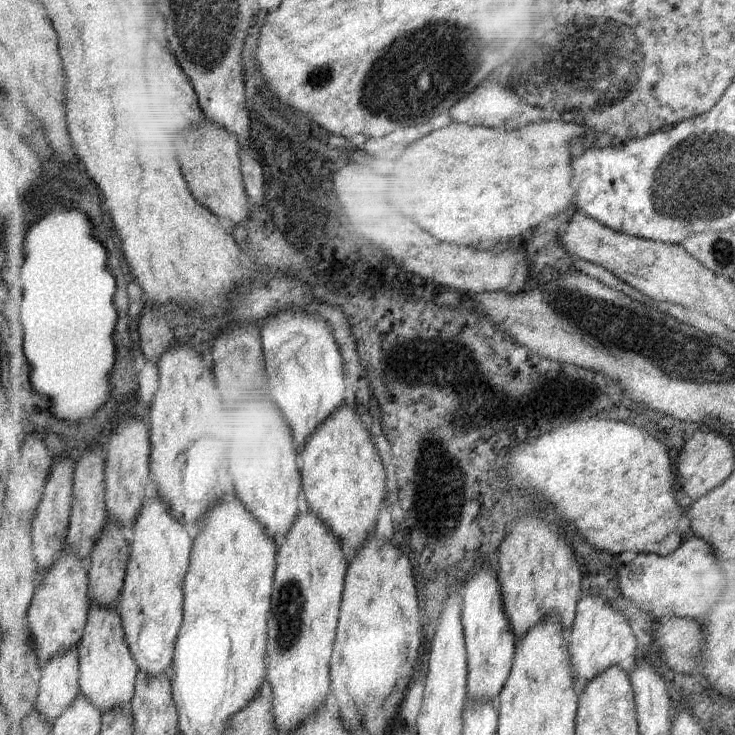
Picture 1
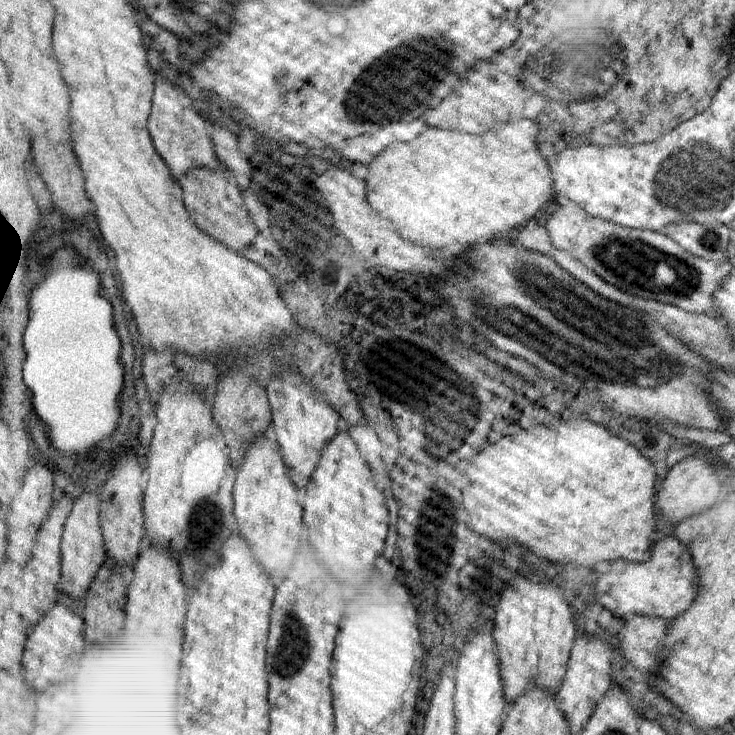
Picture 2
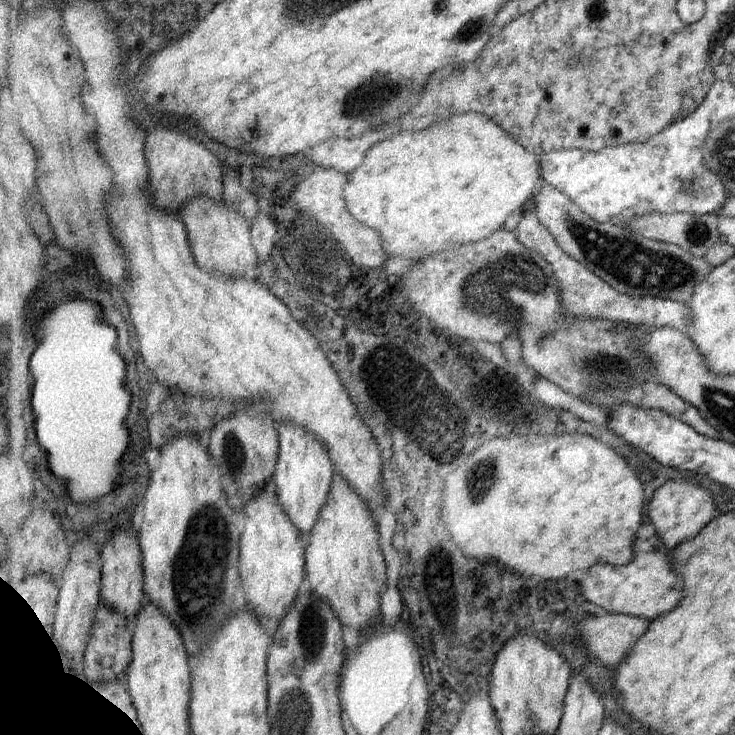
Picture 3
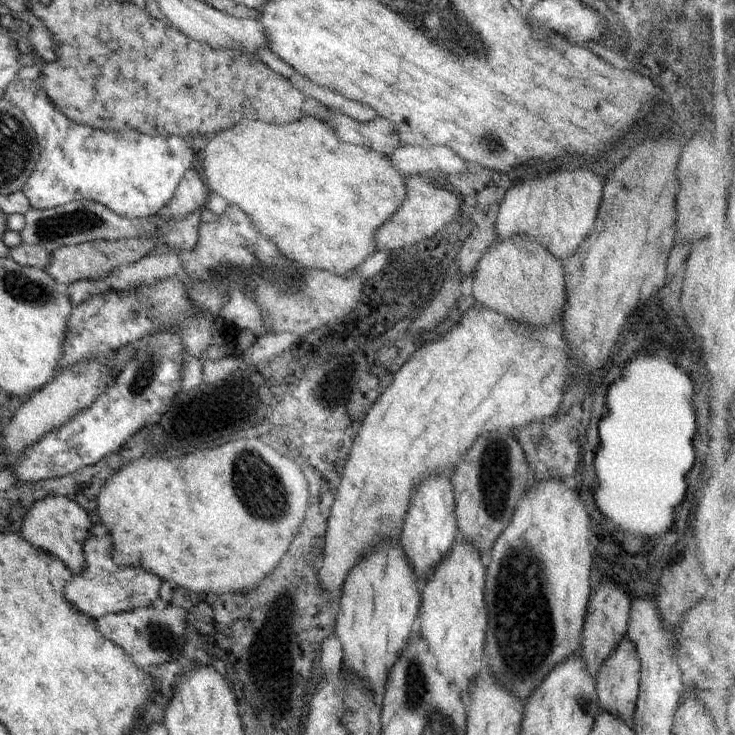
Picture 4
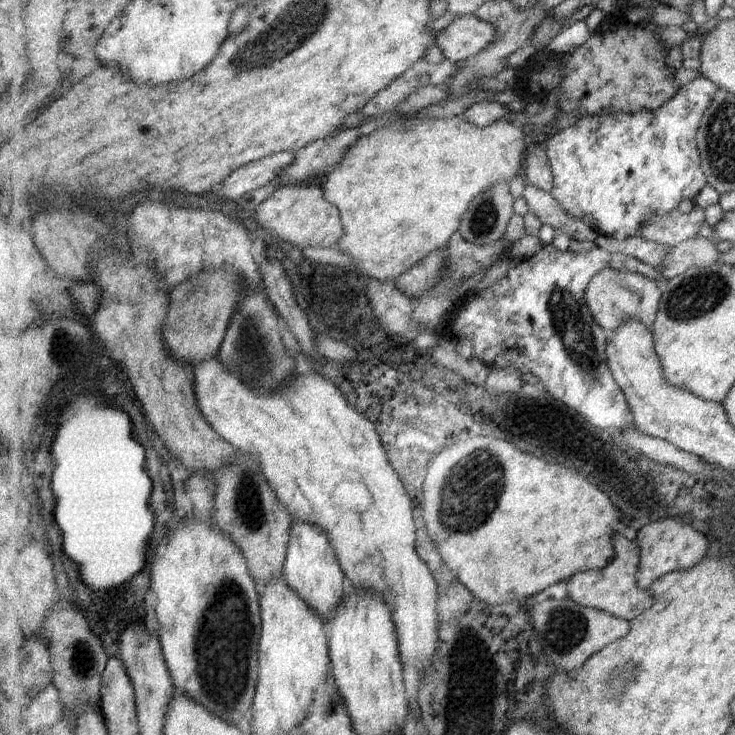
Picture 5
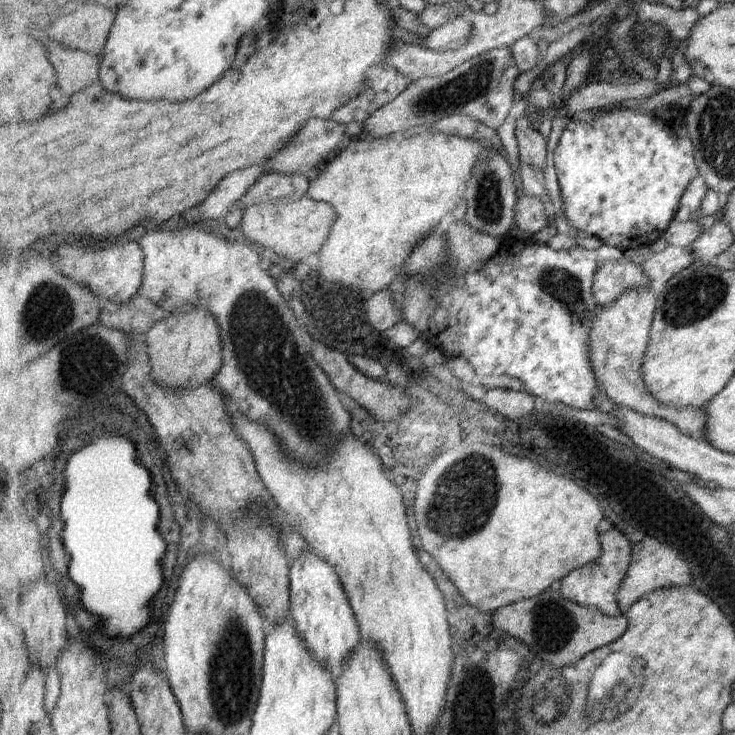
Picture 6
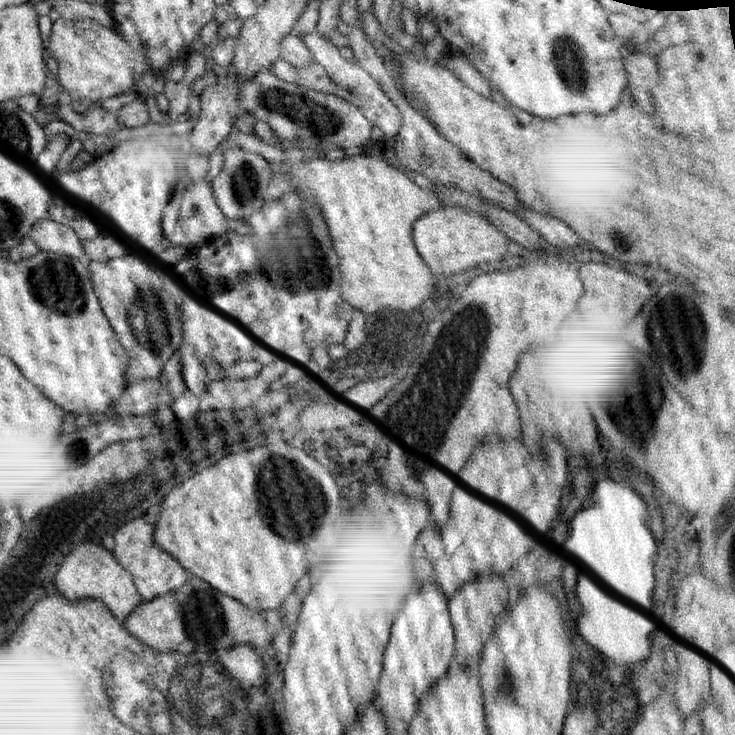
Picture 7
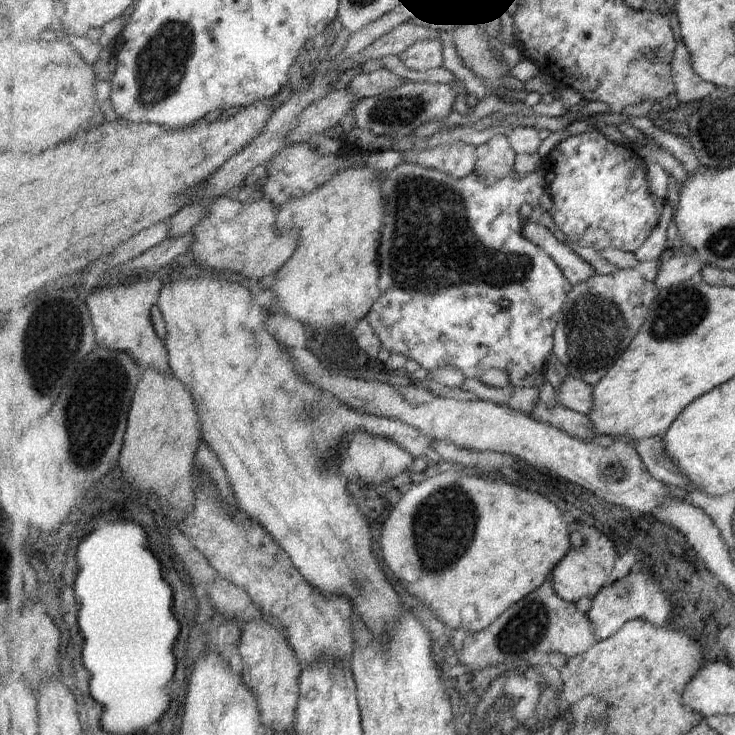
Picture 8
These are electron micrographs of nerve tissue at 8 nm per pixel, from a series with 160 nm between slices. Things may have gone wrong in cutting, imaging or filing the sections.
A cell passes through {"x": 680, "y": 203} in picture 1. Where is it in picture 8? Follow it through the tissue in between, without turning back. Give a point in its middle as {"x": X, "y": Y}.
{"x": 601, "y": 192}

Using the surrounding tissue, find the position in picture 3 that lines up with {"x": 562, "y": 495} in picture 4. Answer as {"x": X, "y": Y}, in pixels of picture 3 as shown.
{"x": 172, "y": 495}

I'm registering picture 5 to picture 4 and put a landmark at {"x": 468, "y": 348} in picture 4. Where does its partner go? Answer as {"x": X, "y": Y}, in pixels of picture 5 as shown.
{"x": 266, "y": 348}

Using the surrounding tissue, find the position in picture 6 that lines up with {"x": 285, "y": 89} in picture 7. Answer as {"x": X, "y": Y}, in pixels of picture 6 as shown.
{"x": 443, "y": 81}

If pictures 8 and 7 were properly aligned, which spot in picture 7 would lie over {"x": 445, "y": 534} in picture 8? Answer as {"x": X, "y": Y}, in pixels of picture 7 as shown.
{"x": 298, "y": 523}

